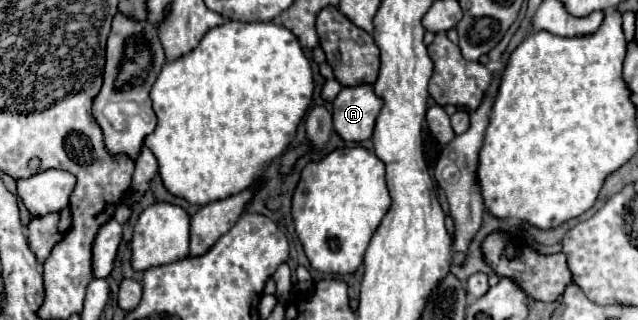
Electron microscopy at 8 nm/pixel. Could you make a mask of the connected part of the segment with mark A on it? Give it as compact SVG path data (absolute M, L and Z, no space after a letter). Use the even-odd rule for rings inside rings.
M373 85L343 87L333 101L333 127L345 141L365 141L373 135L375 119L383 107L383 99L373 91Z

